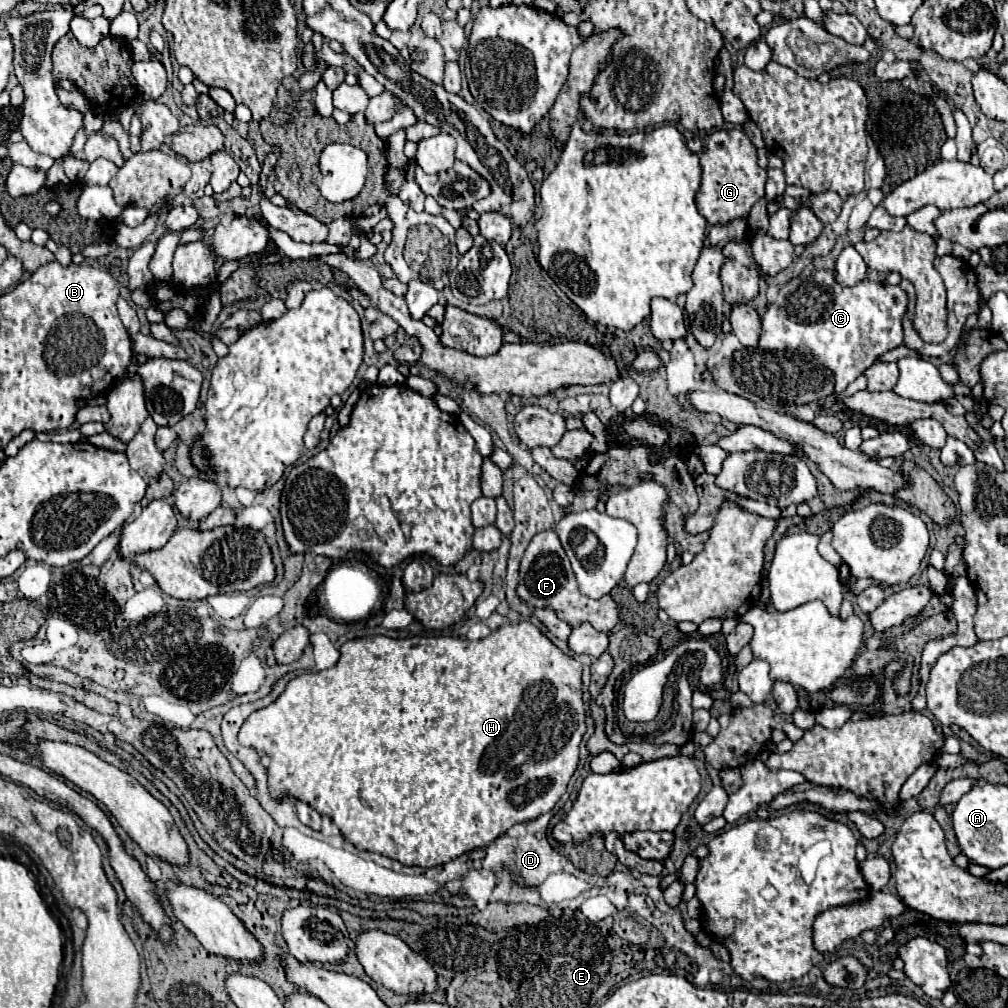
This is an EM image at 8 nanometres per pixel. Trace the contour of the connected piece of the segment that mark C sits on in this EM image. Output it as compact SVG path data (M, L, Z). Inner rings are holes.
M815 271L813 275L805 279L793 277L785 287L781 287L777 299L769 303L767 313L761 321L763 331L759 337L759 347L769 349L769 351L791 349L791 351L813 355L823 367L833 371L835 393L843 393L847 385L855 377L859 377L859 373L869 369L881 353L903 345L901 317L905 309L907 309L907 295L899 285L887 287L881 281L865 279L855 287L843 287L833 279L833 271Z

